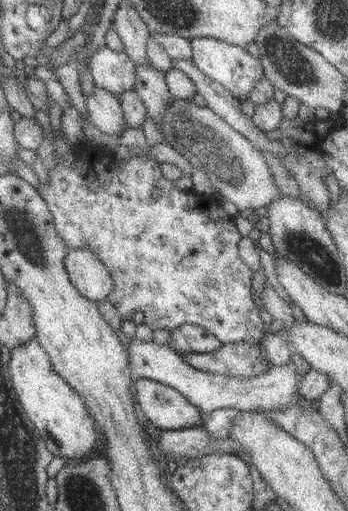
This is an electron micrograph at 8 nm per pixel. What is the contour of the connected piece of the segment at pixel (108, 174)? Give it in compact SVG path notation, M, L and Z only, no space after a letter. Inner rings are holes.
M64 136L64 141L72 148L72 155L74 161L66 163L62 159L57 159L56 167L49 172L48 183L40 183L38 191L40 196L46 201L47 207L52 214L53 222L57 234L68 244L69 248L90 248L96 257L103 261L104 267L110 273L114 285L112 291L108 294L107 300L114 305L124 320L132 320L136 311L142 311L144 314L143 325L150 327L152 331L161 329L172 329L182 324L192 324L203 327L206 331L213 333L218 341L223 344L235 344L240 342L248 342L249 344L259 345L261 337L263 336L264 321L260 318L258 313L259 307L254 303L253 293L253 279L254 271L242 261L240 254L238 254L238 242L242 239L238 228L236 228L235 217L227 214L220 203L213 202L210 197L206 195L199 195L194 191L183 192L175 186L175 183L168 178L164 178L161 171L161 164L146 157L144 148L128 147L130 159L125 164L118 165L117 159L114 157L102 157L102 155L92 155L92 163L90 163L90 145L88 147L80 147L82 151L74 151L78 149L77 144L72 144ZM154 187L160 189L160 197L154 199Z

